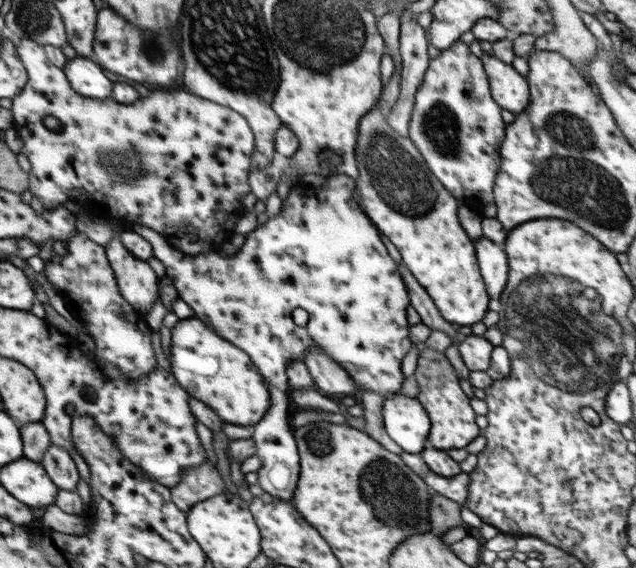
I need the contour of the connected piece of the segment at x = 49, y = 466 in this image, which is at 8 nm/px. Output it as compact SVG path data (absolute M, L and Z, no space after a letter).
M52 443L45 451L40 464L58 489L78 491L78 479L81 479L81 476L68 451Z

